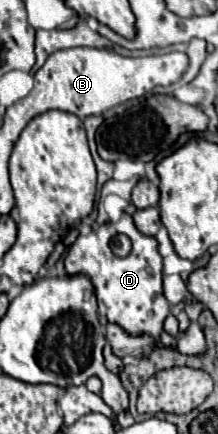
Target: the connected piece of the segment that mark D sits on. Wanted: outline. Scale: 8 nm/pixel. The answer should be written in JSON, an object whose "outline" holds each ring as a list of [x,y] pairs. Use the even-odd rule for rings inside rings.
{"outline":[[[124,213],[116,223],[104,223],[88,235],[78,237],[66,253],[64,267],[68,275],[84,275],[92,281],[98,299],[98,319],[102,325],[116,323],[132,335],[148,333],[156,339],[160,337],[164,331],[164,319],[170,315],[170,303],[166,303],[162,293],[162,255],[158,253],[158,241],[154,237],[144,237],[128,213]],[[118,233],[128,235],[132,241],[132,251],[126,257],[112,253],[110,241]]]}

